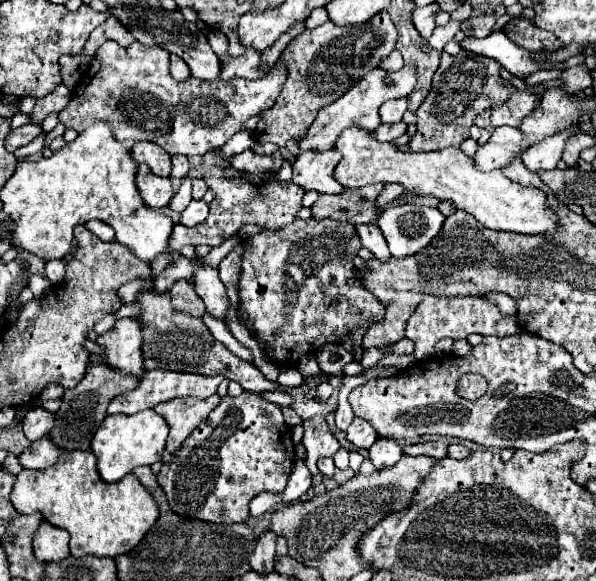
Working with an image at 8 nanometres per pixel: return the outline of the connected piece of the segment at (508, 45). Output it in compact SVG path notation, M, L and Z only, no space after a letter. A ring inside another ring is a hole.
M497 31L497 33L491 33L489 37L485 39L475 39L475 37L467 37L461 47L465 51L471 51L471 53L477 53L477 55L485 55L485 57L491 57L491 59L497 59L511 75L517 75L517 77L527 77L539 69L547 69L543 67L541 63L535 63L529 53L521 47L517 47L503 31Z

